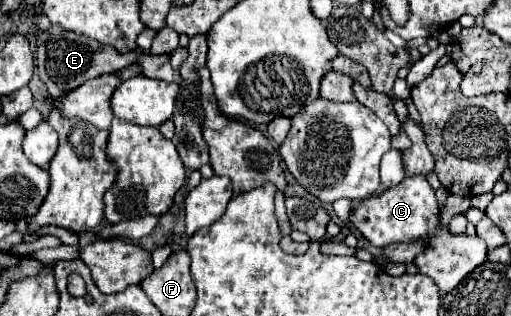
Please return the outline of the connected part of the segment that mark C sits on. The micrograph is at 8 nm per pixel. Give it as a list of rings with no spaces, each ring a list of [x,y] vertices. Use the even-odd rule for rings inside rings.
[[[412,176],[400,186],[392,186],[392,190],[384,190],[364,202],[358,202],[350,212],[350,224],[372,244],[372,246],[388,246],[396,242],[412,242],[428,238],[422,254],[414,258],[416,268],[422,274],[432,278],[442,292],[452,292],[474,268],[486,262],[486,242],[478,236],[458,234],[454,236],[448,226],[440,222],[440,202],[436,200],[434,188],[428,184],[426,176]]]

